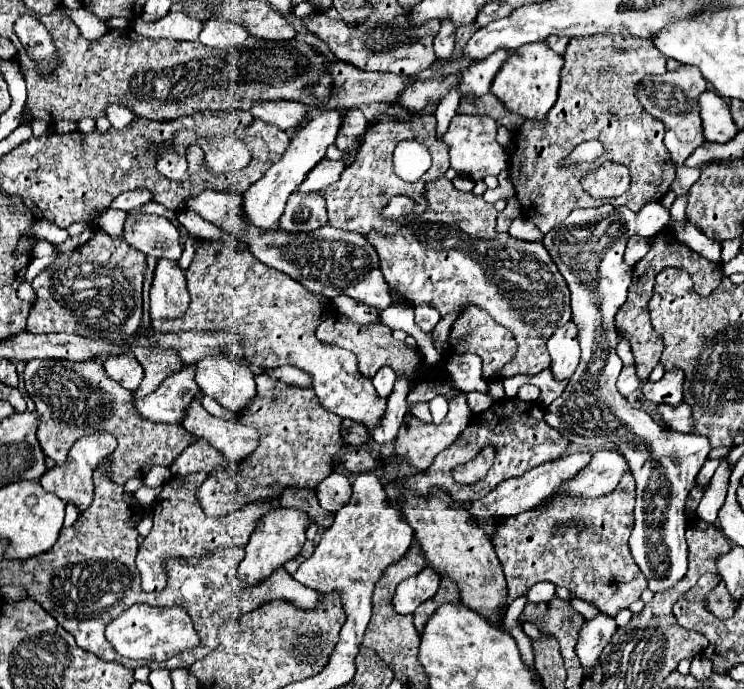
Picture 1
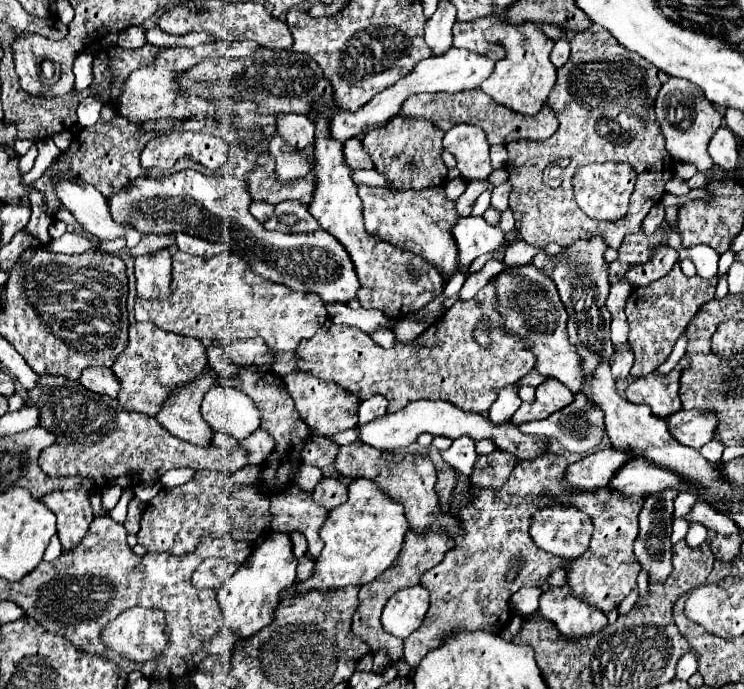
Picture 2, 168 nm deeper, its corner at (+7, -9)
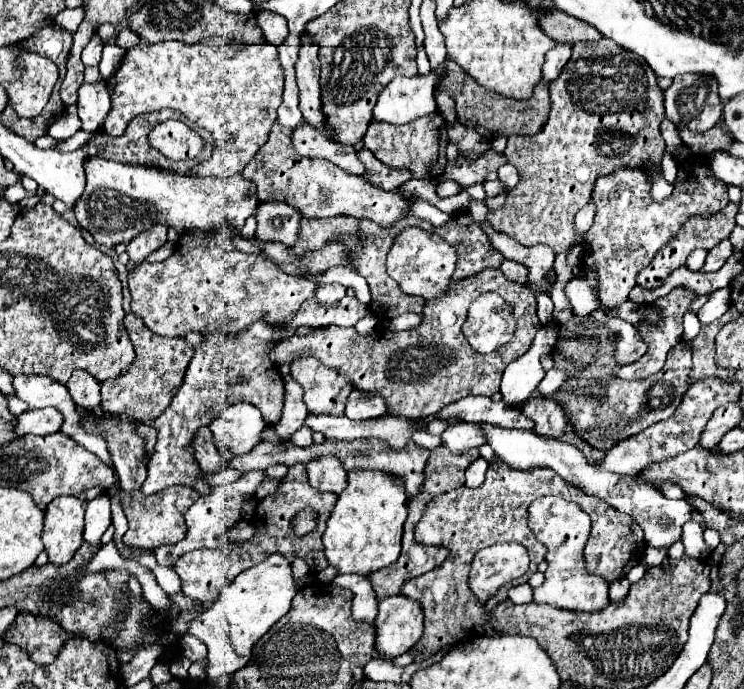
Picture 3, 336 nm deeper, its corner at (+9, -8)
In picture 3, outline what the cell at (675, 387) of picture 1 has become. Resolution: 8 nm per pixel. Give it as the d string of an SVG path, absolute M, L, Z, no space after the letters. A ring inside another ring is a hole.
M678 342L666 358L666 364L660 372L654 376L648 376L644 380L620 380L614 378L610 382L596 382L592 384L592 392L588 394L576 394L568 390L560 390L556 394L550 394L548 398L556 404L564 406L570 424L582 440L586 440L596 450L610 450L614 444L618 444L624 438L630 438L644 428L666 420L674 414L678 404L682 402L684 392L690 388L690 370L692 370L692 358L690 358L690 346L686 342Z

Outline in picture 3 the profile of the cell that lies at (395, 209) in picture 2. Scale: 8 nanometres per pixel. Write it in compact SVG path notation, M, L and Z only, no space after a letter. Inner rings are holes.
M274 122L268 142L250 160L242 176L246 180L252 180L258 186L260 202L266 202L266 200L286 202L298 208L300 214L306 218L358 214L358 218L368 218L378 222L380 226L390 226L390 222L404 218L410 206L410 202L404 200L398 192L378 190L368 180L346 174L344 170L338 170L338 166L334 166L332 162L300 156L292 146L292 128L280 126L278 122Z

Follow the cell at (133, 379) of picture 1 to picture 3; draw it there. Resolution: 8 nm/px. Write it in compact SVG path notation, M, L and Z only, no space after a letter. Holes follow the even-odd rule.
M74 372L70 380L66 382L66 388L80 410L92 410L100 404L100 384L90 378L90 374L84 372Z

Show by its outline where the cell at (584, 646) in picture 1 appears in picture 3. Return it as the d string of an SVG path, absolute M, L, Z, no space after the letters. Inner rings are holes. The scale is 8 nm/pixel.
M544 496L532 502L530 506L530 528L536 538L548 548L546 562L548 570L544 572L544 584L534 588L534 602L546 602L558 608L576 610L576 612L594 612L602 610L608 600L608 582L602 576L586 572L584 546L591 531L591 518L574 502Z

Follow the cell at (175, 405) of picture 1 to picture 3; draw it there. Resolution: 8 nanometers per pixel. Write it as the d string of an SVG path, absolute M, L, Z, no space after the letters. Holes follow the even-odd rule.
M204 426L202 430L198 430L198 442L194 442L194 450L196 450L196 458L204 474L216 474L226 466L222 464L224 460L218 448L214 446L214 436L210 428Z

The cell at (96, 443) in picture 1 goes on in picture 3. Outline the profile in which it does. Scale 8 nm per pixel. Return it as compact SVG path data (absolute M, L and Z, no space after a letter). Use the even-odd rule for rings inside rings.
M62 496L50 502L44 516L44 552L56 566L72 560L82 546L84 530L84 502L78 498Z

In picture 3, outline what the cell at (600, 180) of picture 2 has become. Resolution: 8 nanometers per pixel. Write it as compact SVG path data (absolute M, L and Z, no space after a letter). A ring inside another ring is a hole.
M690 154L688 160L678 164L678 176L674 180L674 190L672 196L656 202L650 196L650 180L646 178L646 172L642 168L622 168L616 170L614 174L606 176L606 178L598 178L596 186L594 186L594 194L592 200L596 204L596 218L592 228L586 232L584 238L584 254L582 254L582 266L590 268L596 272L598 276L598 296L602 300L604 306L620 306L624 300L628 300L628 292L636 286L636 276L638 272L652 262L652 258L656 256L656 252L666 246L666 242L682 228L682 224L692 218L692 216L700 216L700 218L710 218L714 214L718 214L722 208L728 206L728 186L724 182L720 182L710 166L710 156L702 156L702 154Z

